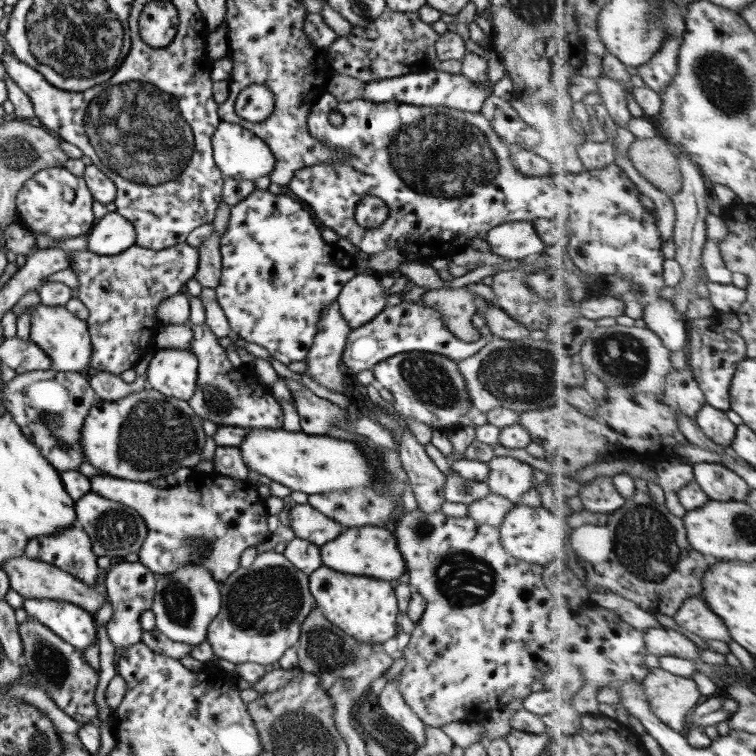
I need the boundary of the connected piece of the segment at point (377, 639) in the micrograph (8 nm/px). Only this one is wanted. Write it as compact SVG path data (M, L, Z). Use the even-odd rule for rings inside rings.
M321 566L308 575L308 592L315 599L316 610L323 617L359 642L382 644L399 632L393 583L342 574Z

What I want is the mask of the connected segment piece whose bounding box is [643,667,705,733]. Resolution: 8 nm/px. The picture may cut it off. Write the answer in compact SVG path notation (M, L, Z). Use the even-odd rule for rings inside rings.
M659 667L653 669L644 681L645 694L651 706L651 710L673 730L683 733L687 728L687 714L691 708L695 708L699 704L701 698L705 698L699 690L695 680L683 676L676 676L674 673L668 672Z

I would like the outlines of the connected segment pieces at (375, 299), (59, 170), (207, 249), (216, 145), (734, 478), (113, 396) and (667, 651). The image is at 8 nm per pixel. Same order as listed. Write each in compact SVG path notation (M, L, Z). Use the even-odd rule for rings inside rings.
M356 274L343 284L337 295L339 314L350 330L359 328L387 306L385 295L385 289L373 275Z
M63 167L44 168L33 173L15 196L14 212L17 224L29 232L46 234L53 239L75 238L87 235L96 218L91 212L93 198L82 177Z
M213 230L206 240L203 240L197 252L199 252L199 260L197 263L197 271L192 276L202 288L217 287L221 276L220 252L219 252L219 237Z
M221 121L210 138L210 145L212 146L213 160L223 178L231 177L253 182L259 176L269 174L273 168L274 160L269 147L265 146L263 140L255 136L254 133L242 128L239 124Z
M694 464L695 480L710 498L719 501L745 501L750 495L747 482L721 464Z
M92 371L87 379L97 398L111 402L123 398L125 394L141 392L144 390L143 384L146 380L146 378L136 375L133 382L125 383L119 376L105 371Z
M665 627L649 628L644 632L650 654L657 657L678 656L691 661L701 660L702 649L681 632Z

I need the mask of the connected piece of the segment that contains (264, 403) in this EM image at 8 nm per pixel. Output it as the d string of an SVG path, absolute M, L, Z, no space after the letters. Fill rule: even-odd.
M204 323L192 325L192 334L189 350L197 357L197 374L195 392L192 392L193 396L186 403L193 412L203 421L212 422L217 427L281 429L281 406L270 389L263 387L250 369L232 368L225 350Z

